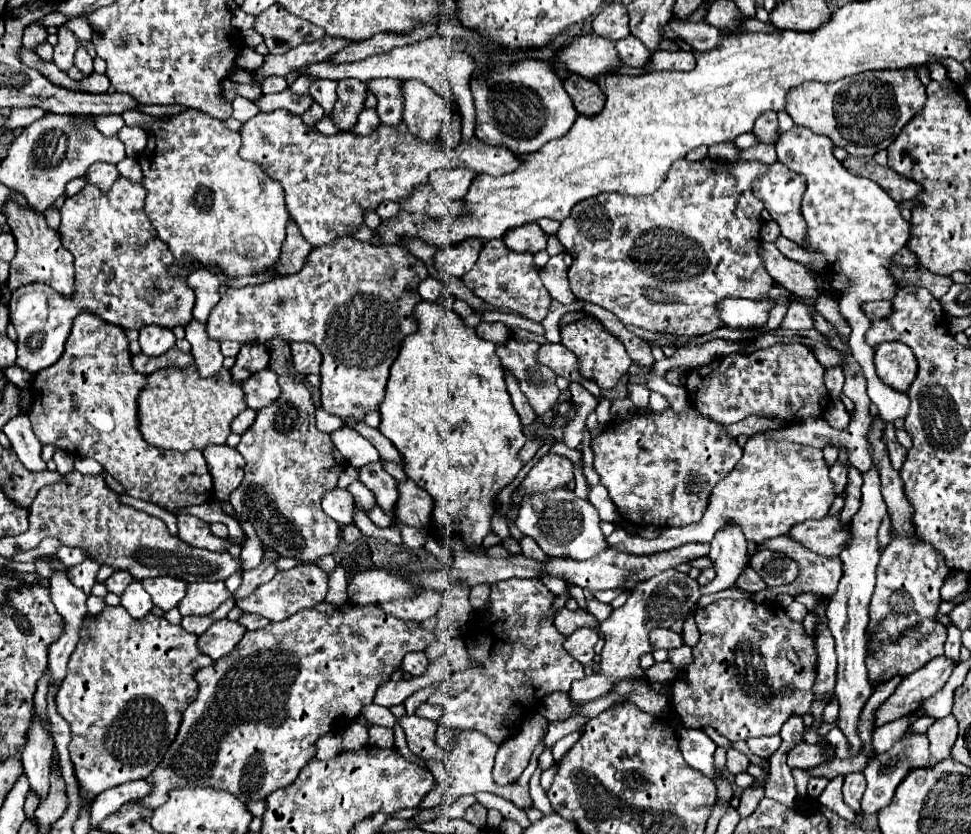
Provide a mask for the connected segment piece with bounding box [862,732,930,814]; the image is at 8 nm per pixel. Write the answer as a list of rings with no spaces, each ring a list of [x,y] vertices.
[[[906,732],[906,736],[902,740],[898,740],[894,744],[894,748],[886,754],[878,754],[874,760],[870,760],[870,764],[866,766],[864,770],[864,776],[866,776],[866,792],[864,792],[864,798],[862,798],[862,812],[864,814],[874,814],[878,812],[880,808],[888,806],[892,796],[894,796],[894,790],[896,786],[902,782],[902,778],[908,774],[908,770],[912,768],[920,768],[920,766],[930,766],[930,752],[928,752],[928,740],[924,734],[916,734],[916,736],[910,736]]]

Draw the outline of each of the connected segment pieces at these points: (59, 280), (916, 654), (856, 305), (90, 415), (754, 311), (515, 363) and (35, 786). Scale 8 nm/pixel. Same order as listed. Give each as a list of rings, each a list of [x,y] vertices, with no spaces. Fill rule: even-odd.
[[[8,202],[4,206],[4,214],[8,216],[8,224],[12,228],[12,234],[16,238],[16,256],[10,262],[10,278],[8,288],[18,290],[32,282],[44,282],[50,288],[58,290],[58,294],[72,298],[74,294],[74,264],[72,254],[62,246],[60,234],[48,228],[44,216],[40,212],[34,212],[32,208],[20,208],[14,202]]]
[[[924,620],[918,628],[908,630],[908,632],[898,640],[898,644],[884,646],[884,648],[878,650],[874,656],[868,656],[868,658],[866,658],[868,680],[870,680],[872,684],[878,684],[878,682],[890,680],[890,678],[896,676],[896,674],[908,676],[908,674],[916,672],[918,668],[922,668],[926,662],[930,662],[934,656],[942,654],[944,642],[946,642],[946,626],[942,626],[942,624],[936,622],[936,620]]]
[[[794,126],[778,138],[776,152],[778,162],[796,174],[802,174],[808,182],[802,198],[802,214],[808,224],[802,250],[822,252],[828,260],[826,268],[848,278],[848,288],[842,290],[842,296],[838,298],[838,310],[852,328],[848,340],[852,346],[852,355],[862,366],[862,372],[868,380],[868,396],[878,406],[882,420],[894,422],[898,418],[906,418],[910,410],[908,396],[890,386],[884,386],[874,370],[874,350],[865,340],[872,320],[866,318],[862,306],[866,302],[894,298],[898,286],[896,278],[890,272],[890,266],[898,266],[894,262],[894,256],[910,242],[910,222],[902,218],[898,202],[894,202],[886,190],[868,178],[850,174],[842,162],[836,160],[834,144],[830,138],[818,136],[808,128]]]
[[[82,312],[74,318],[72,332],[66,340],[62,358],[48,370],[38,372],[32,380],[32,404],[28,410],[32,430],[42,444],[54,444],[72,456],[92,458],[100,462],[102,468],[114,480],[118,480],[124,486],[126,494],[130,494],[132,498],[158,504],[168,510],[210,502],[212,500],[212,478],[210,478],[202,452],[162,450],[162,448],[148,444],[142,438],[138,430],[138,418],[136,418],[136,398],[142,386],[146,386],[146,376],[136,372],[130,364],[128,338],[124,330],[116,324],[104,322],[92,312]]]
[[[774,282],[768,296],[758,302],[754,302],[750,298],[722,298],[722,302],[718,302],[718,306],[716,306],[722,326],[726,326],[730,330],[762,328],[768,322],[770,310],[776,306],[776,300],[782,294],[782,290],[784,288],[780,288]]]
[[[510,338],[508,342],[498,344],[498,356],[502,366],[520,380],[520,388],[534,412],[544,416],[558,404],[560,390],[556,386],[556,374],[536,362],[534,356],[538,348],[540,344],[536,342],[518,344],[514,338]]]
[[[34,712],[34,722],[28,732],[28,744],[22,750],[22,764],[24,774],[30,782],[30,792],[40,798],[40,802],[46,800],[50,790],[50,756],[52,756],[52,738],[44,732],[40,726],[40,720]]]

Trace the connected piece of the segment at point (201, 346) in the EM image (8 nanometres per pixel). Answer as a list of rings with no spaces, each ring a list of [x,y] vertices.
[[[196,320],[188,322],[186,340],[192,344],[192,356],[196,360],[198,374],[202,378],[212,378],[214,374],[218,374],[222,368],[224,356],[220,352],[220,344],[216,340],[208,338],[206,326]]]

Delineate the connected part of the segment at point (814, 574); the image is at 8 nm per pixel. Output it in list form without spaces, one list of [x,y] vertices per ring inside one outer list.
[[[772,538],[770,542],[766,542],[766,546],[756,546],[756,552],[762,548],[770,548],[774,552],[782,552],[788,554],[790,558],[794,558],[800,564],[800,576],[796,582],[792,582],[790,586],[794,586],[796,594],[800,592],[812,592],[812,594],[834,594],[838,580],[842,576],[842,562],[838,556],[834,558],[826,558],[822,554],[810,552],[808,548],[804,548],[802,544],[790,540],[790,538]]]

